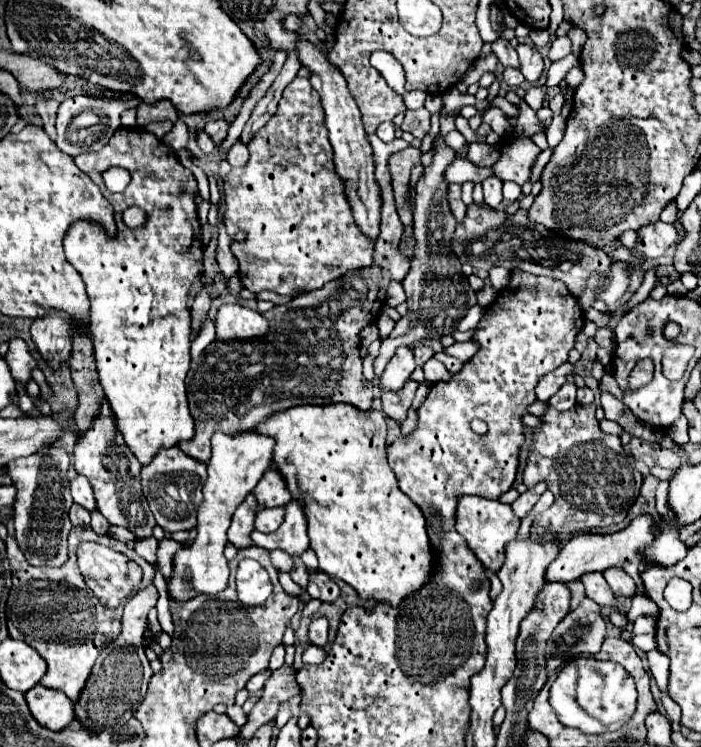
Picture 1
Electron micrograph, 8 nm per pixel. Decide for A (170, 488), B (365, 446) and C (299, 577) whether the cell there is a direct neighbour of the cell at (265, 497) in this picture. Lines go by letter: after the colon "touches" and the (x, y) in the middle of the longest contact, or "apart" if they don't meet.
A: apart
B: touches (283, 480)
C: apart

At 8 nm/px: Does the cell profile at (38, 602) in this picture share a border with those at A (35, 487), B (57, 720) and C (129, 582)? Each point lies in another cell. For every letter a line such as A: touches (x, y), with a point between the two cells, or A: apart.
A: touches (44, 565)
B: touches (57, 690)
C: touches (115, 550)

